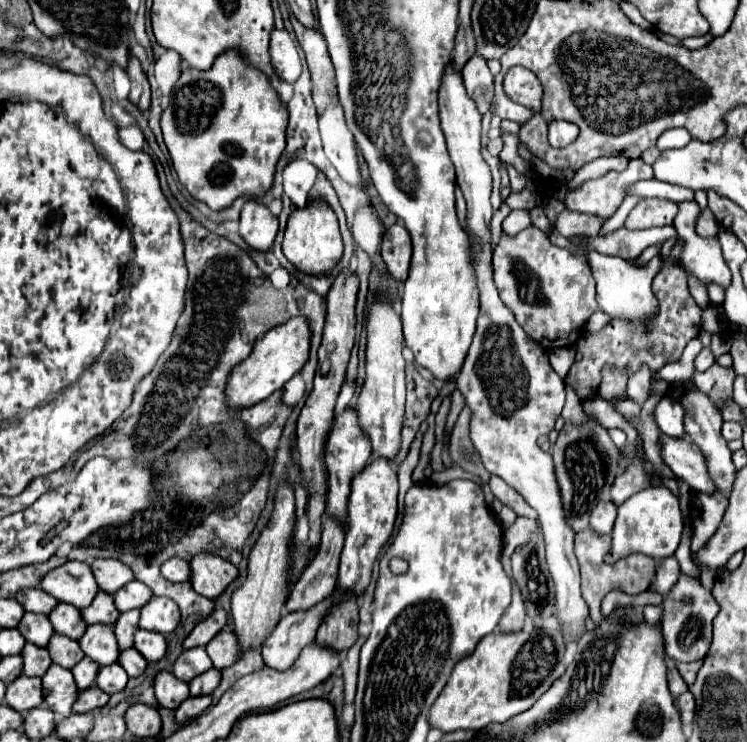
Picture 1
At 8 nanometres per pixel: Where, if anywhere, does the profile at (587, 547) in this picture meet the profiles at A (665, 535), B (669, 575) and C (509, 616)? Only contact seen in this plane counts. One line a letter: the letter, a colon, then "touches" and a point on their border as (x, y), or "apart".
A: touches (627, 555)
B: touches (654, 575)
C: apart

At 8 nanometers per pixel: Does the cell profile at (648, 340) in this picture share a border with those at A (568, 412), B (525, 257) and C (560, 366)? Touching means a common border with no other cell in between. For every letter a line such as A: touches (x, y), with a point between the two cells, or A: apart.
A: touches (574, 391)
B: touches (579, 337)
C: touches (569, 369)

